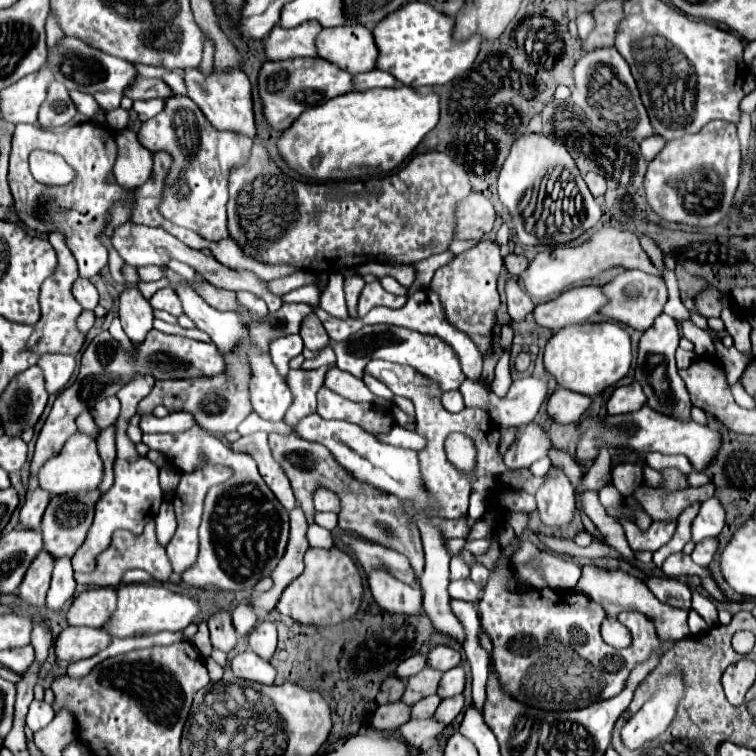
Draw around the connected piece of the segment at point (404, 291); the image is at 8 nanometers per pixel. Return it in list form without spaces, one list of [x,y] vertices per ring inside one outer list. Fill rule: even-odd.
[[[384,277],[380,279],[380,283],[382,283],[382,287],[386,289],[386,291],[390,291],[390,293],[394,293],[394,295],[408,295],[408,287],[404,287],[404,285],[400,285],[396,279],[392,277]]]

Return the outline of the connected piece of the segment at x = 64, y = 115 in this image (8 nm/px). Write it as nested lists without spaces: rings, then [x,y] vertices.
[[[52,81],[48,87],[46,101],[40,107],[38,123],[42,127],[48,125],[66,125],[76,115],[76,107],[68,95],[68,89],[58,81]]]

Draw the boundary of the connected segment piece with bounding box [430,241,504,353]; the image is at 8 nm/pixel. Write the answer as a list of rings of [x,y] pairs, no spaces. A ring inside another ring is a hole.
[[[482,241],[470,251],[456,255],[448,265],[440,267],[434,273],[430,287],[440,295],[442,305],[446,309],[448,321],[458,329],[466,331],[474,343],[480,347],[482,353],[488,351],[492,341],[492,327],[496,321],[496,311],[500,305],[500,297],[496,291],[496,279],[502,269],[502,253],[500,245],[494,241]]]

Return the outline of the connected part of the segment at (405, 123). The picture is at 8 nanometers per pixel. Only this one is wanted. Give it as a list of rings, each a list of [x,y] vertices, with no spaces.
[[[392,87],[392,89],[370,89],[370,91],[350,91],[324,105],[304,111],[288,129],[284,129],[276,141],[280,157],[286,165],[302,177],[318,181],[342,181],[352,177],[354,167],[382,167],[382,171],[396,169],[422,141],[422,137],[436,125],[440,115],[438,95],[418,95],[412,87]]]

